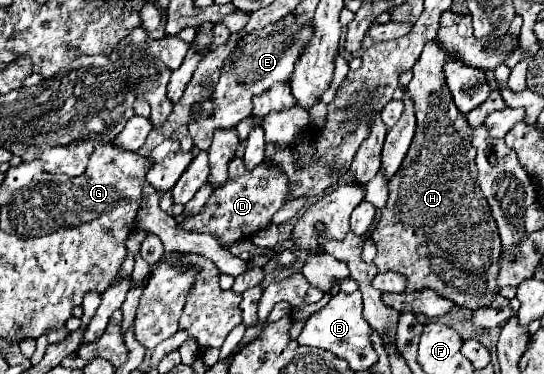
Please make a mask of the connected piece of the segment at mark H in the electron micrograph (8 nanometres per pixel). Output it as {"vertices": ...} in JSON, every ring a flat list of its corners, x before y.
{"vertices":[[429,41,413,67,413,79,407,87,409,95,415,101,417,131,413,143,401,163,401,169,389,179,389,199,381,213,381,221,373,233,373,243,377,247,375,265,379,273,397,271,407,277,405,293,415,293,421,289,433,289,441,297,453,301,457,307,477,311,491,307,499,293,497,275,499,275,499,257,501,257,501,239,497,233,497,223,491,215,489,203,485,201,477,185,477,151,471,145,473,129,469,127,463,113,457,111,449,87,445,85,443,65,447,55]]}

